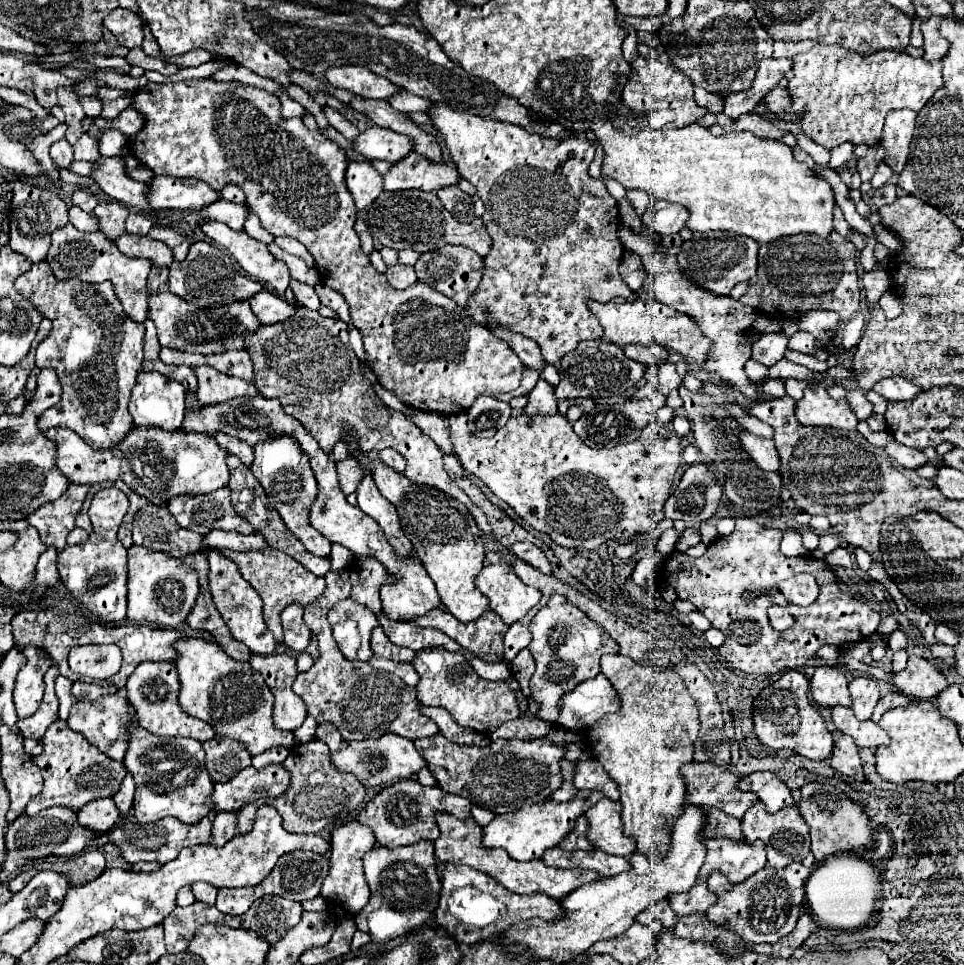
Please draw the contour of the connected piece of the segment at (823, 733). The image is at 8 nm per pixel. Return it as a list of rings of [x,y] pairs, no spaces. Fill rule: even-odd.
[[[788,669],[778,681],[764,687],[752,701],[752,721],[758,741],[770,749],[792,749],[794,753],[808,759],[826,759],[832,753],[832,731],[826,727],[824,717],[808,699],[808,679]]]

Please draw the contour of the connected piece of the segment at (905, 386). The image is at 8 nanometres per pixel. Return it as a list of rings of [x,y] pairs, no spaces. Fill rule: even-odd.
[[[890,377],[890,379],[878,381],[874,385],[874,391],[878,395],[886,397],[888,401],[912,401],[920,393],[920,389],[916,385],[912,385],[910,381],[904,381],[902,377]]]

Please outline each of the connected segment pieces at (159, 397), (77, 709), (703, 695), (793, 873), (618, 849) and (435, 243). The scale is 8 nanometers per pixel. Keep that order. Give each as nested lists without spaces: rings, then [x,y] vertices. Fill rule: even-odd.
[[[140,371],[138,383],[132,389],[132,397],[130,397],[130,415],[134,419],[134,425],[136,427],[158,427],[164,431],[180,429],[184,415],[186,415],[184,397],[186,397],[186,389],[180,383],[160,375],[156,371],[150,371],[150,373]]]
[[[120,689],[114,695],[108,695],[100,701],[94,703],[74,703],[70,717],[68,717],[68,725],[70,729],[74,729],[76,733],[84,735],[92,745],[96,745],[102,753],[106,753],[110,759],[122,761],[124,751],[126,751],[126,741],[128,741],[128,733],[126,733],[126,725],[132,721],[134,717],[130,715],[130,705],[126,699],[126,691]]]
[[[680,661],[680,663],[672,665],[672,671],[682,677],[688,693],[692,695],[692,699],[696,701],[696,707],[700,711],[700,731],[698,731],[698,739],[694,743],[694,761],[712,761],[712,763],[718,763],[718,765],[728,765],[730,763],[730,745],[728,745],[728,737],[724,733],[722,709],[720,709],[720,703],[716,699],[716,693],[712,689],[710,681],[690,661]]]
[[[790,863],[782,869],[764,867],[750,879],[736,885],[732,885],[722,873],[714,871],[708,877],[708,889],[718,897],[718,903],[716,907],[708,909],[708,919],[718,927],[738,935],[748,945],[776,943],[796,927],[808,877],[810,869],[806,869],[802,863]]]
[[[600,799],[592,809],[588,809],[588,839],[594,843],[596,849],[602,849],[612,855],[630,855],[636,847],[636,841],[624,835],[622,827],[622,805],[620,801],[610,801],[610,799]]]
[[[418,189],[396,191],[396,193],[382,191],[380,197],[368,207],[366,223],[370,225],[368,229],[374,241],[390,249],[414,249],[418,253],[426,253],[440,249],[444,245],[464,245],[474,249],[480,257],[484,257],[492,245],[480,217],[476,217],[472,223],[462,225],[444,209],[436,193],[426,193]]]

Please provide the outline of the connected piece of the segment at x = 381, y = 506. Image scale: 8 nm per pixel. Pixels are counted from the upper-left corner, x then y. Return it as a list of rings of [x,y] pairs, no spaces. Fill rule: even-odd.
[[[364,473],[364,481],[360,483],[360,489],[356,491],[356,495],[358,495],[358,507],[366,515],[372,515],[374,521],[382,527],[382,531],[384,531],[388,543],[392,545],[396,557],[398,559],[410,559],[414,549],[412,549],[412,543],[406,539],[406,535],[400,529],[396,507],[382,493],[378,493],[376,483],[366,473]]]

